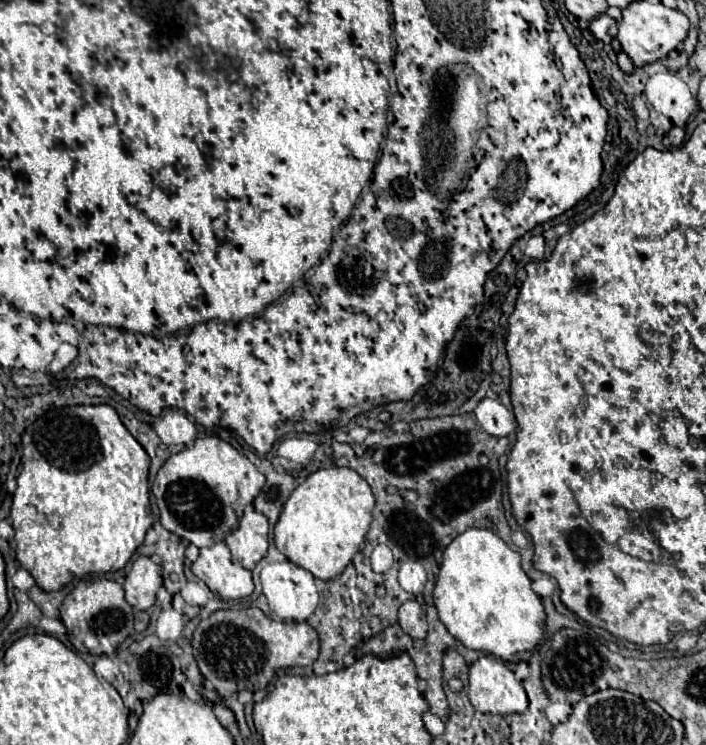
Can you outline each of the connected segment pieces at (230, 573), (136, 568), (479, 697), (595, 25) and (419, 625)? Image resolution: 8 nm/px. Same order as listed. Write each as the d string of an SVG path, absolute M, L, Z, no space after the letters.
M217 542L211 548L201 548L191 570L209 586L213 594L224 601L245 598L253 592L251 572L231 560L231 552L225 542Z
M139 556L125 578L125 600L137 610L149 610L161 588L161 568L147 556Z
M481 656L477 658L468 671L468 698L475 710L479 712L489 712L489 714L513 714L513 712L523 712L527 710L527 694L523 690L521 680L515 678L515 674L495 656Z
M601 14L601 16L597 16L597 18L589 24L589 30L593 32L593 36L595 36L597 40L611 42L613 36L617 34L617 22L615 22L611 16Z
M415 600L405 602L399 608L399 626L413 638L423 640L427 636L427 620L425 620L425 612L421 610L421 606Z

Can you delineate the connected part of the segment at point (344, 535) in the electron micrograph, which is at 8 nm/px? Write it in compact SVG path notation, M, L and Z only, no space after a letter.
M327 468L299 484L283 506L275 524L275 546L315 578L337 578L359 552L371 524L375 496L371 486L351 468Z

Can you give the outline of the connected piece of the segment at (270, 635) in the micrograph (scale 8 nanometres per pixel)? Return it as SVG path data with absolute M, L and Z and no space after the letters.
M259 608L247 610L217 610L209 618L203 618L193 632L191 640L195 662L205 680L209 680L221 698L231 698L241 690L263 690L273 678L277 668L311 666L319 656L319 636L307 622L275 622L267 618Z

